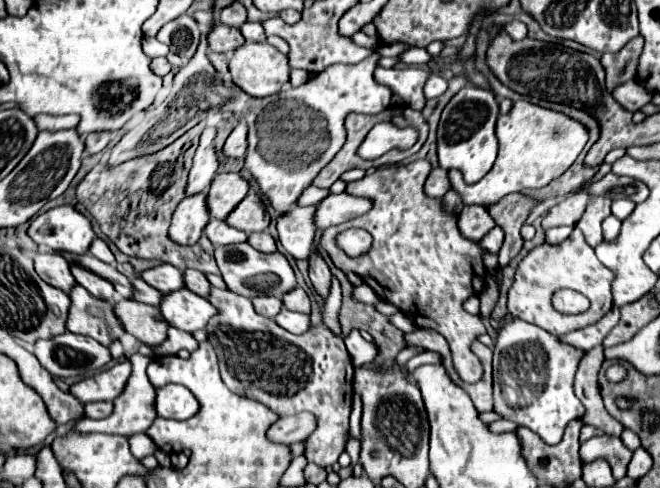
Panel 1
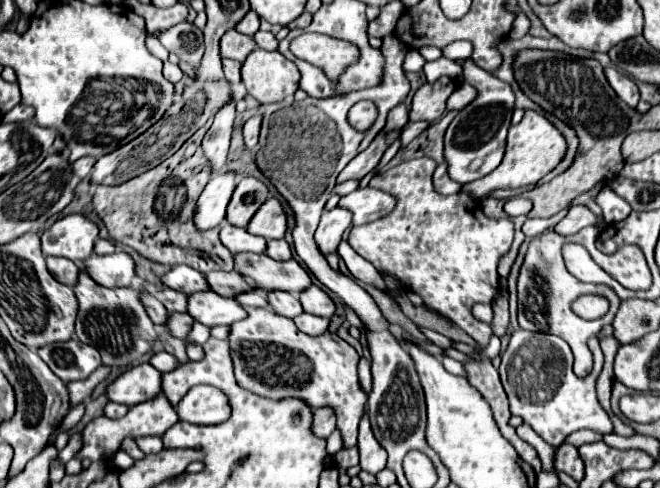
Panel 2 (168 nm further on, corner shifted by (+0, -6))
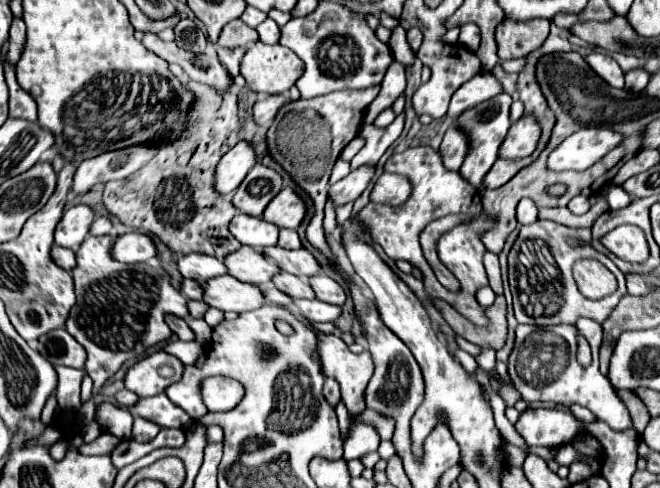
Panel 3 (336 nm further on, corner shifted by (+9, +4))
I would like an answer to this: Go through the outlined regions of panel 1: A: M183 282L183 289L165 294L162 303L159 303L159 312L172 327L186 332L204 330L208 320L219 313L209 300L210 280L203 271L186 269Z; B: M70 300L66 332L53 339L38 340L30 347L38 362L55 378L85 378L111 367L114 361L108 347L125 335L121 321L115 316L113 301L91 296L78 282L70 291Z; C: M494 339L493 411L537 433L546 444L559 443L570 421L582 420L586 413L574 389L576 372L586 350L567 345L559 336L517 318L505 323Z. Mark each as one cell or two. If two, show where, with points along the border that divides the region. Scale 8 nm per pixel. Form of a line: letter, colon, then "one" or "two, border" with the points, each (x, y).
A: two, border (185, 287), (197, 294), (208, 299)
B: two, border (66, 330), (91, 336), (107, 347)
C: one

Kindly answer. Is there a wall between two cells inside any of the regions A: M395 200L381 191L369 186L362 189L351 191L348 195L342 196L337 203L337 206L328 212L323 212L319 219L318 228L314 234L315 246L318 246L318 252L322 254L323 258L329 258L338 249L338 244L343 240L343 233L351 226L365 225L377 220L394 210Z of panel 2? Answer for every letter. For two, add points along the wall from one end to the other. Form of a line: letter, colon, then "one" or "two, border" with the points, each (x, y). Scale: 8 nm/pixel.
A: two, border (336, 206), (345, 208), (350, 213), (351, 225)

